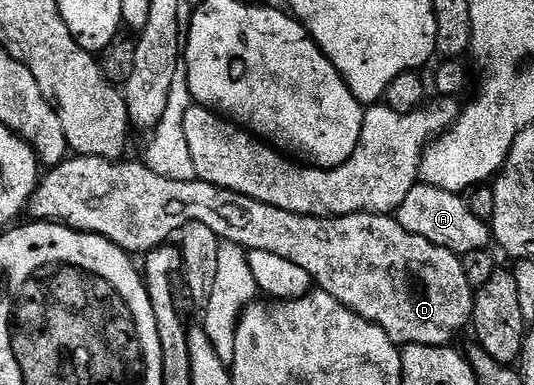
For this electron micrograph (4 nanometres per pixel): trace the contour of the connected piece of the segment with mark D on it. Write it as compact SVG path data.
M75 156L55 164L49 169L50 172L39 179L34 193L26 203L26 212L29 219L34 222L45 222L47 224L62 224L66 228L74 228L78 232L87 232L103 236L112 241L116 246L120 246L127 254L145 254L160 245L173 241L181 233L182 229L192 222L200 222L208 226L219 240L235 244L245 249L247 253L252 251L268 251L276 254L277 257L286 258L289 262L294 262L311 276L313 283L321 291L328 293L336 302L340 302L348 310L352 310L358 316L363 316L368 322L380 326L388 334L388 338L393 344L405 346L408 344L419 344L420 346L436 346L444 348L455 343L458 332L467 331L468 325L474 318L474 298L476 295L475 285L470 285L470 276L466 273L466 268L462 265L463 257L457 252L448 250L444 246L436 246L428 242L428 238L420 238L420 234L412 234L400 226L393 215L378 215L376 213L356 213L344 214L343 216L305 216L304 214L292 214L288 210L280 210L276 206L268 206L264 202L256 202L256 198L248 198L244 194L236 194L232 190L224 190L220 186L212 186L208 182L200 179L185 180L184 182L172 182L168 178L160 178L151 168L146 167L145 163L126 164L122 160L105 160L95 156Z

